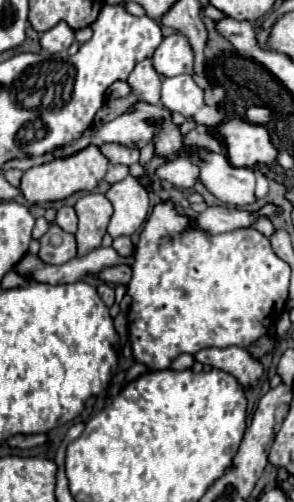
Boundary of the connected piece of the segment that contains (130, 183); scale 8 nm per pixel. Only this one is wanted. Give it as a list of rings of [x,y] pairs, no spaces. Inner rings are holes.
[[[127,177],[115,183],[105,197],[113,203],[113,217],[109,221],[107,233],[111,237],[133,235],[147,219],[149,213],[149,197],[147,189],[135,181],[135,177]]]

